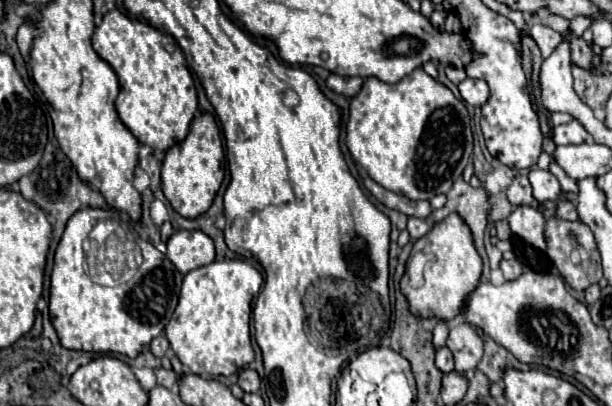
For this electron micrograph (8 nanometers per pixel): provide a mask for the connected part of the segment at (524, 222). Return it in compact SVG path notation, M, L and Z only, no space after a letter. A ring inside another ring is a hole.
M520 205L514 213L510 213L508 225L514 235L522 237L536 249L544 249L544 215L534 207Z

